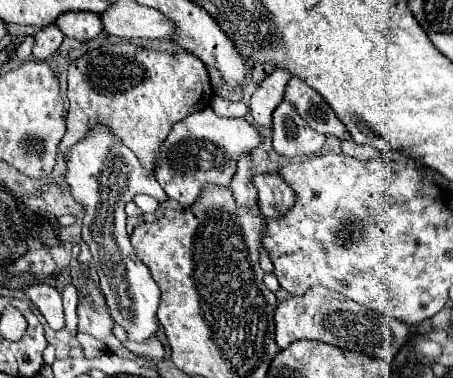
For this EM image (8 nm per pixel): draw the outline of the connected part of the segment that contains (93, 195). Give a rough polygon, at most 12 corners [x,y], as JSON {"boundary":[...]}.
{"boundary":[[107,129],[71,147],[67,183],[85,209],[113,321],[157,333],[161,291],[133,255],[125,201],[167,193]]}

